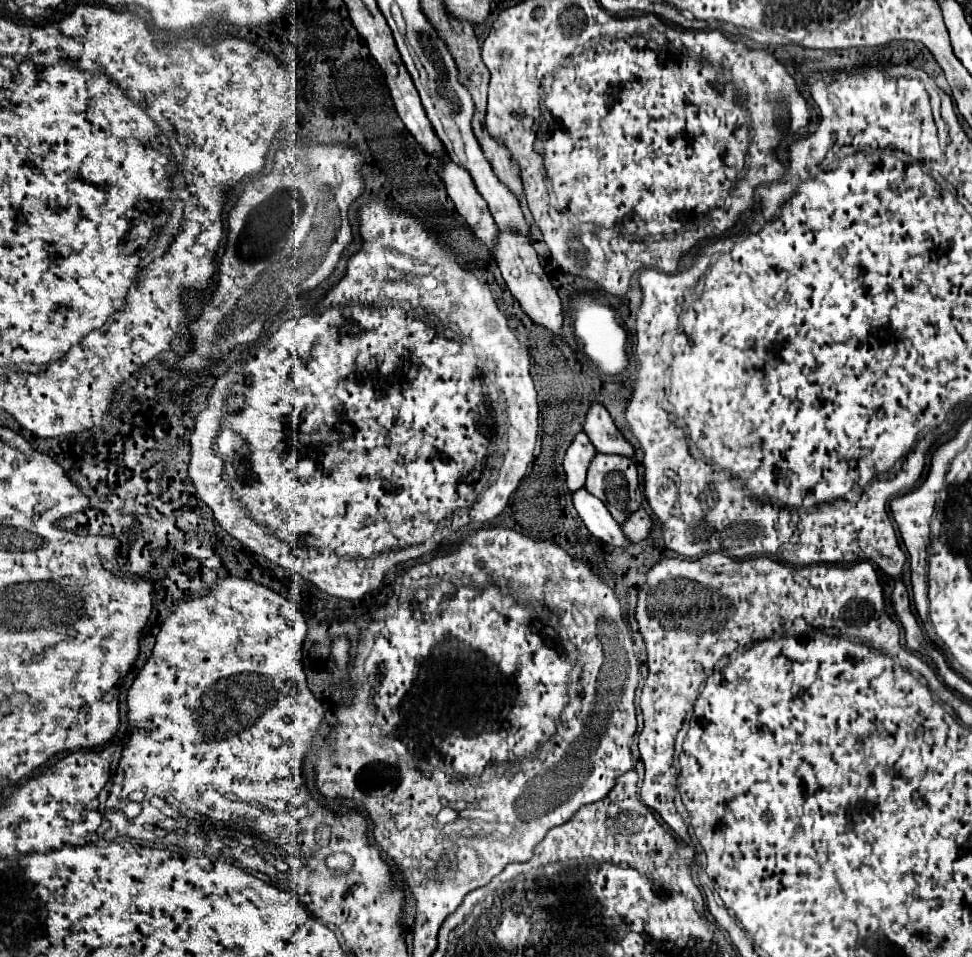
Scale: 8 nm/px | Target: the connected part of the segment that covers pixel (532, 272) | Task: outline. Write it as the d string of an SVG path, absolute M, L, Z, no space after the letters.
M499 231L499 243L497 243L497 249L495 249L495 259L497 259L497 265L499 265L501 273L503 273L503 279L505 279L507 287L509 287L511 295L519 301L521 309L533 319L533 323L549 329L553 333L553 337L559 339L561 329L563 329L561 299L557 295L557 289L551 285L549 277L545 275L533 245L521 235Z

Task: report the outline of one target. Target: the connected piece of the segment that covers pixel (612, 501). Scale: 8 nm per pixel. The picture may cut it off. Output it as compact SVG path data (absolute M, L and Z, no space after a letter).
M597 453L595 459L591 461L589 473L587 473L587 485L585 489L595 495L597 499L603 501L603 505L609 509L609 513L613 515L613 519L617 523L623 523L631 513L635 513L635 509L639 509L643 505L643 493L641 493L641 483L639 483L639 473L633 461L629 461L627 457L617 457L617 455L603 455Z

